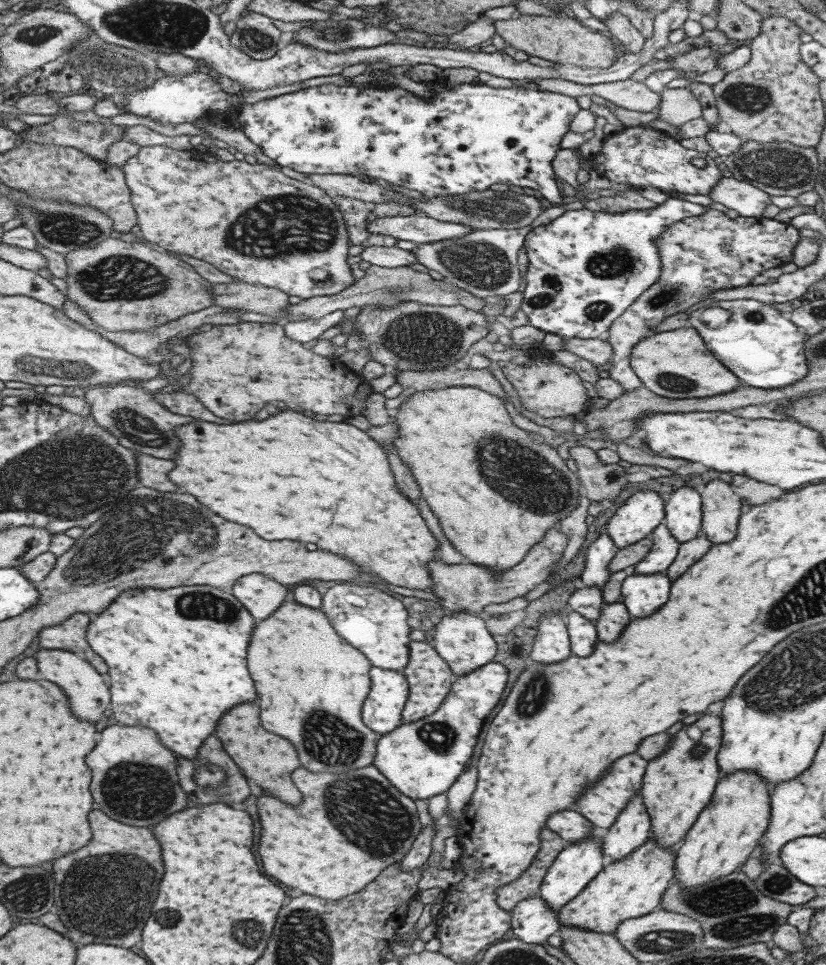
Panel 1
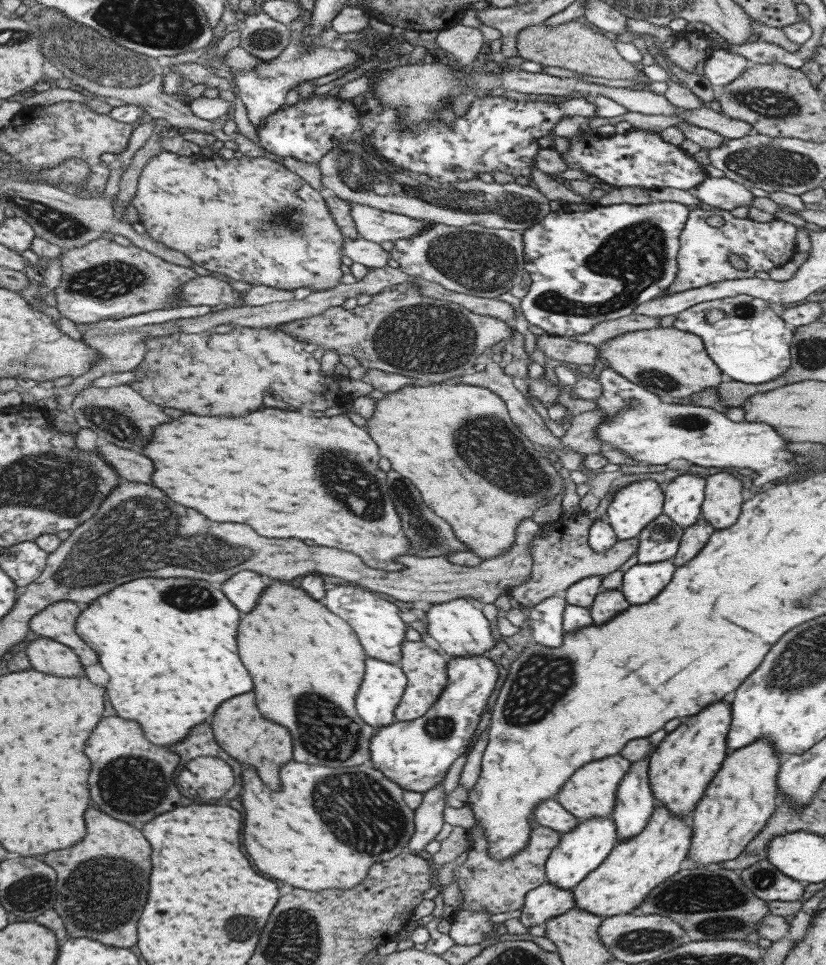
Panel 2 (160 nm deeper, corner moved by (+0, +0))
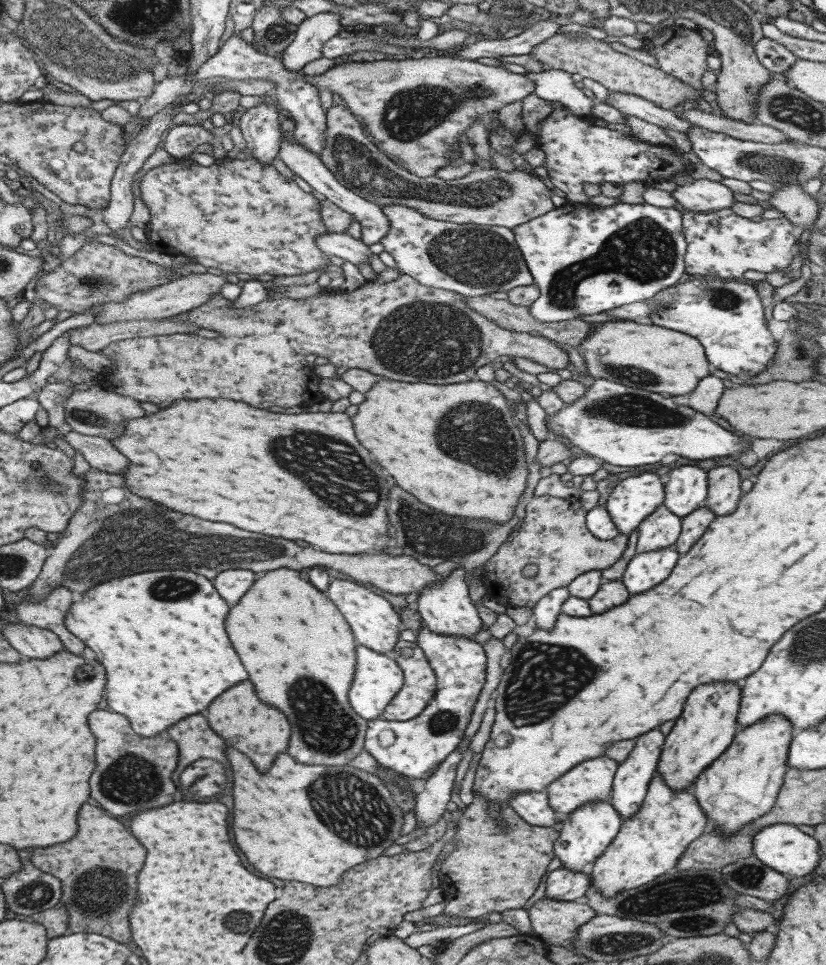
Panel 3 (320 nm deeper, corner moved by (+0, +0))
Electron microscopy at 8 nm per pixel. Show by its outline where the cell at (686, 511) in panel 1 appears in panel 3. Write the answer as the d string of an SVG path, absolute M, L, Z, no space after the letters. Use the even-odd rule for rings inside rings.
M685 464L671 469L668 475L662 506L679 518L702 506L706 498L705 470Z

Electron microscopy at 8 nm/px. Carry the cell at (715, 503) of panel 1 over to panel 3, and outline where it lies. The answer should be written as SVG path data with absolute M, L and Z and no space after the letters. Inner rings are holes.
M717 466L706 472L706 498L702 504L714 515L723 516L735 512L741 498L740 480L735 469Z

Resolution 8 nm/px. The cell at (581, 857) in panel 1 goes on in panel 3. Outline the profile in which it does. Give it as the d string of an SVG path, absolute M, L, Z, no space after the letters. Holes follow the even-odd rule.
M594 800L578 806L573 812L561 818L562 826L559 836L553 841L553 852L560 860L561 867L572 871L586 870L587 867L607 848L607 845L615 838L622 823L619 813L608 801Z

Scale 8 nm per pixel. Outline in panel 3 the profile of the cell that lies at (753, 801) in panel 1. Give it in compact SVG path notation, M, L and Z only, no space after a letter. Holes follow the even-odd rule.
M781 715L760 718L733 735L729 747L691 784L692 795L707 818L706 828L717 829L721 836L727 836L738 832L738 828L773 806L786 771L788 747L793 735L791 723Z

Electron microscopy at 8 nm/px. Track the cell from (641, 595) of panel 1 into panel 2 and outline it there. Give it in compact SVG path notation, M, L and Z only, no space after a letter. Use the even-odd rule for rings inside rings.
M671 560L628 564L619 590L629 605L647 604L671 580L674 569Z

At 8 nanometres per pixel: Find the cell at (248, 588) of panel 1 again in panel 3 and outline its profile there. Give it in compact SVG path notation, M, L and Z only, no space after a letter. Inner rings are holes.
M227 569L218 572L213 577L213 588L217 590L217 594L227 602L227 604L235 604L235 600L239 600L247 588L253 584L255 574L249 570L243 569Z

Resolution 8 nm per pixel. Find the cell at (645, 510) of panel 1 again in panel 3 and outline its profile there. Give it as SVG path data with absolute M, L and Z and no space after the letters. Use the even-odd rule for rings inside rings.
M645 472L639 476L629 476L606 493L609 498L605 500L604 508L609 513L618 534L625 536L636 531L638 524L655 508L660 507L664 498L663 484L659 481L659 476L651 474L651 472Z

